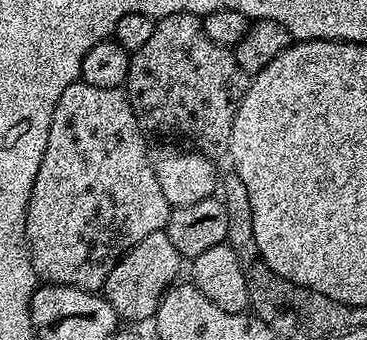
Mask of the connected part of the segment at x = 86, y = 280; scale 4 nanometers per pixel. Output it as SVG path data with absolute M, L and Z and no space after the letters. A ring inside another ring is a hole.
M76 82L67 87L65 94L61 94L61 98L57 98L57 106L53 110L53 122L49 126L49 142L45 146L45 154L41 158L41 170L37 170L37 178L33 182L27 207L27 251L31 253L31 265L35 268L35 275L40 281L98 293L103 287L109 270L117 266L117 262L129 249L137 246L137 242L141 242L141 238L146 238L148 234L166 229L173 205L165 198L160 184L157 183L157 174L151 165L152 153L149 148L147 152L146 138L148 139L145 129L135 116L131 101L128 100L123 88L102 88Z

